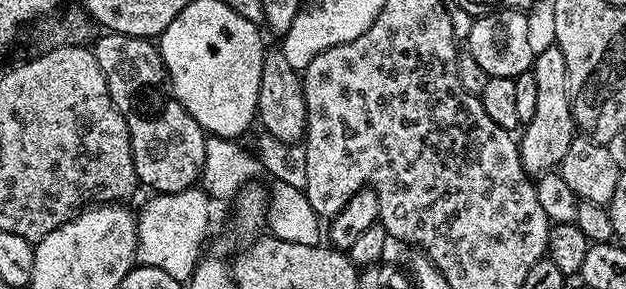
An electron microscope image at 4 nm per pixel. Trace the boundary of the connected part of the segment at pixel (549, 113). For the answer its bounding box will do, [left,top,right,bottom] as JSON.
[519,44,575,176]

